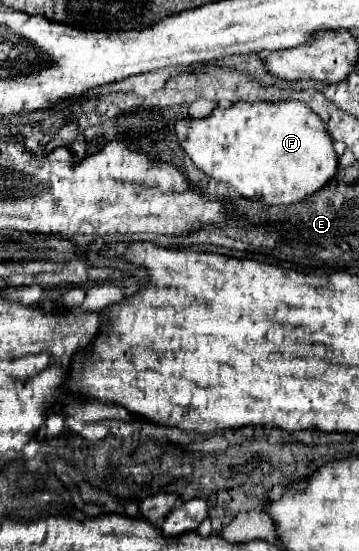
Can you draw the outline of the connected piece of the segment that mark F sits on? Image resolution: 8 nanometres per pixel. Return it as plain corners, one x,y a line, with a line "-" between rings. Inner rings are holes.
232,103
230,107
214,107
208,117
180,119
176,121
176,137
186,155
206,175
230,183
240,195
248,199
260,199
266,205
292,205
334,179
338,169
338,157
332,147
332,139
316,113
304,103

